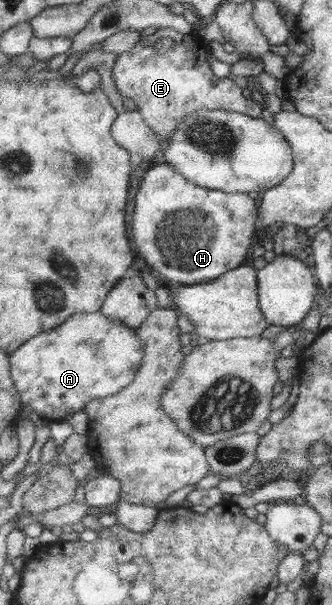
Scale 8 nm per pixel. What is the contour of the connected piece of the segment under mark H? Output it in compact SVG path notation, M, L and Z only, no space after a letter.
M155 164L146 169L147 174L144 175L141 181L141 188L135 196L135 212L133 212L133 236L135 236L135 244L137 244L137 250L139 254L145 258L145 262L158 273L161 278L165 278L167 282L165 284L168 287L177 287L178 285L194 285L197 283L202 283L203 281L210 281L225 272L237 268L243 259L247 257L247 252L251 248L255 234L255 224L258 222L258 200L253 200L249 197L248 193L236 193L236 192L223 192L217 191L215 189L209 188L199 188L195 184L191 184L191 180L183 178L179 172L171 166L171 164Z

